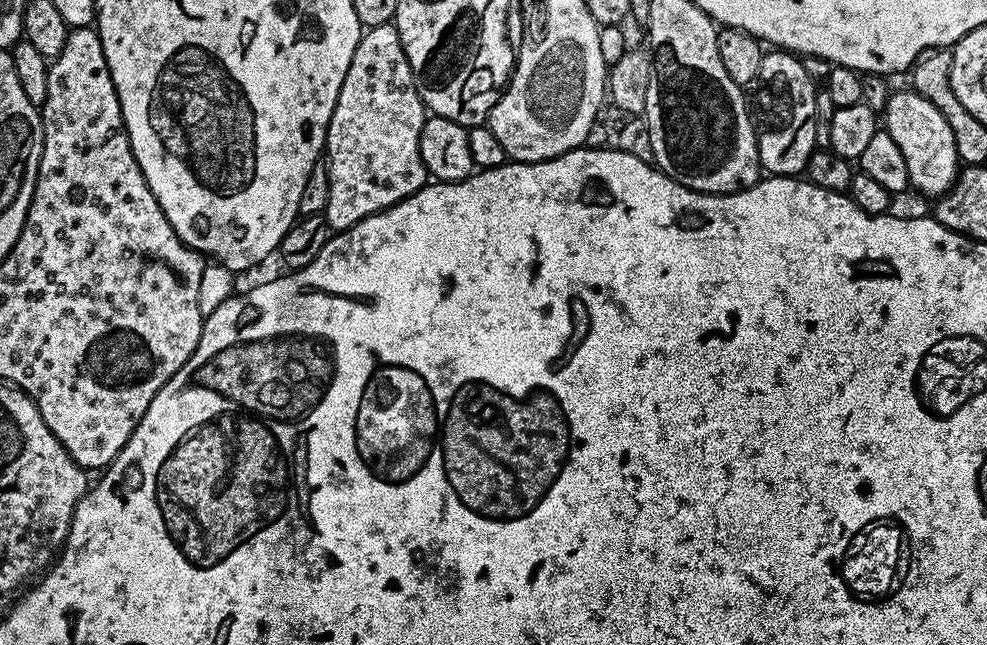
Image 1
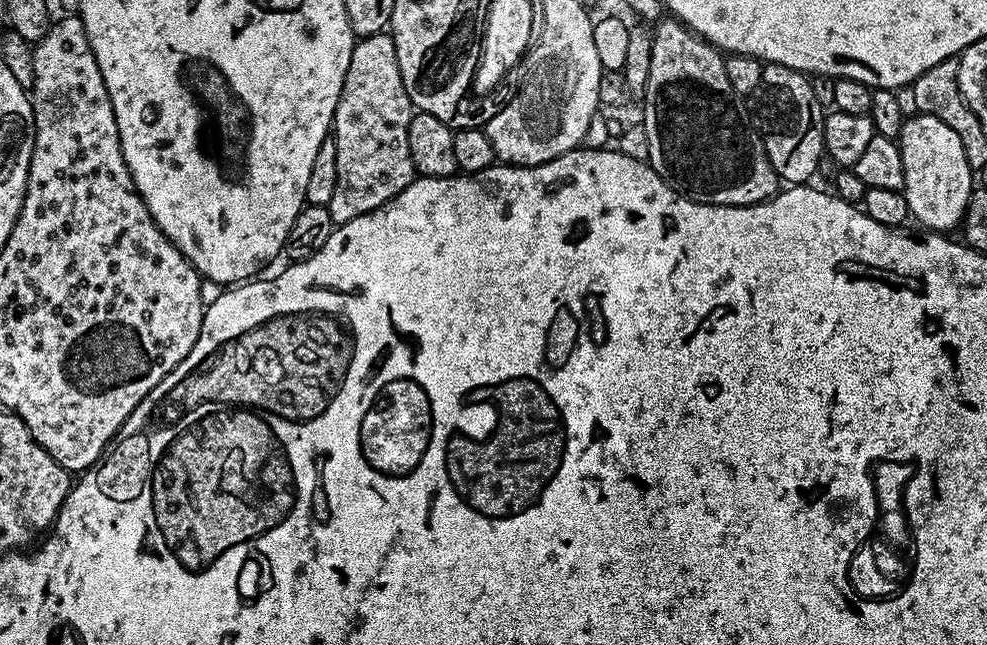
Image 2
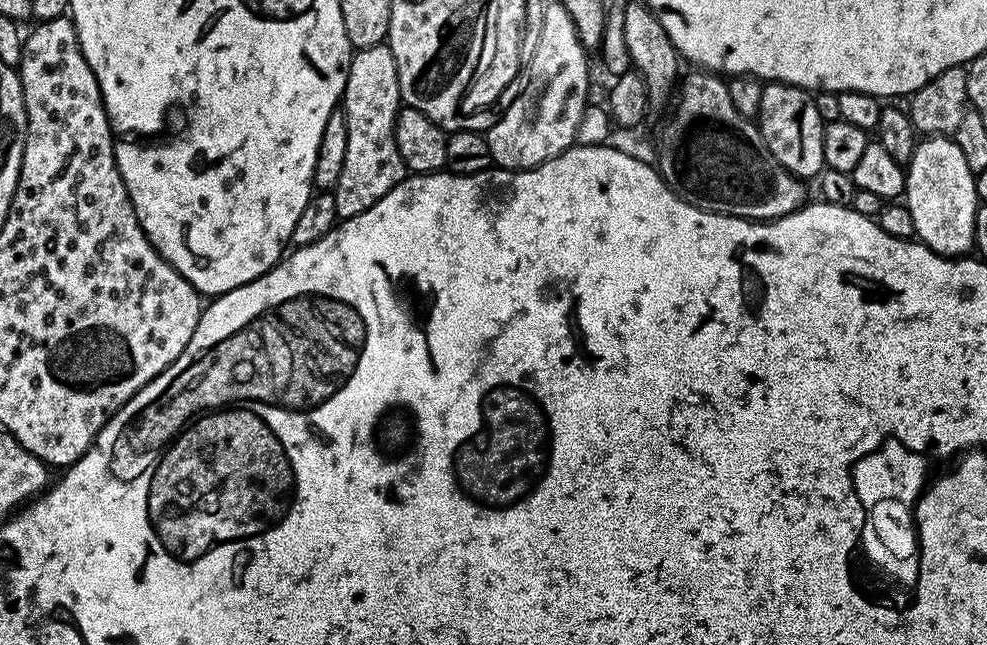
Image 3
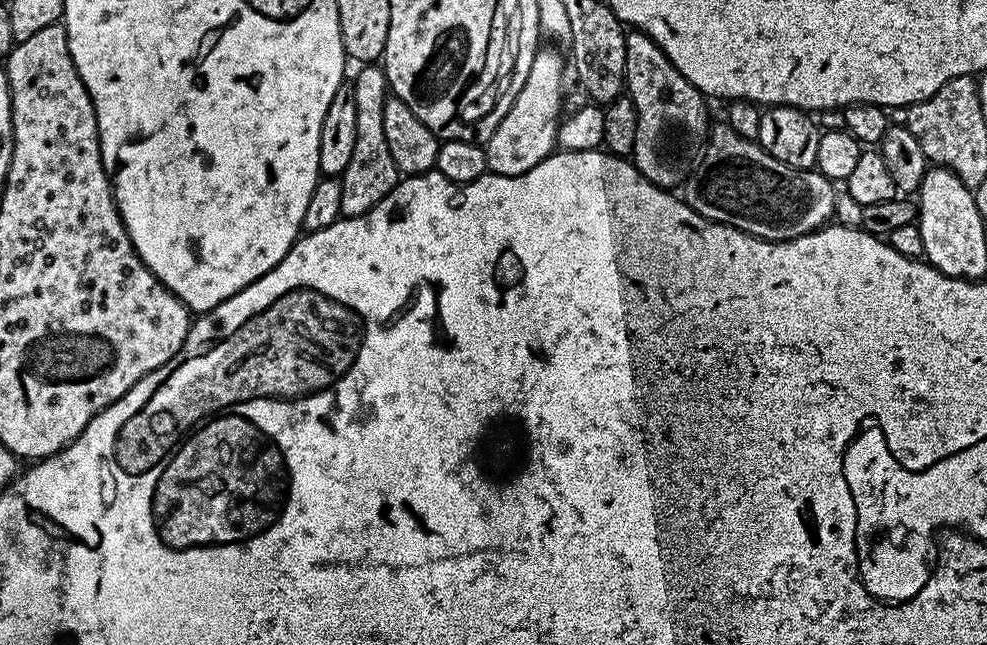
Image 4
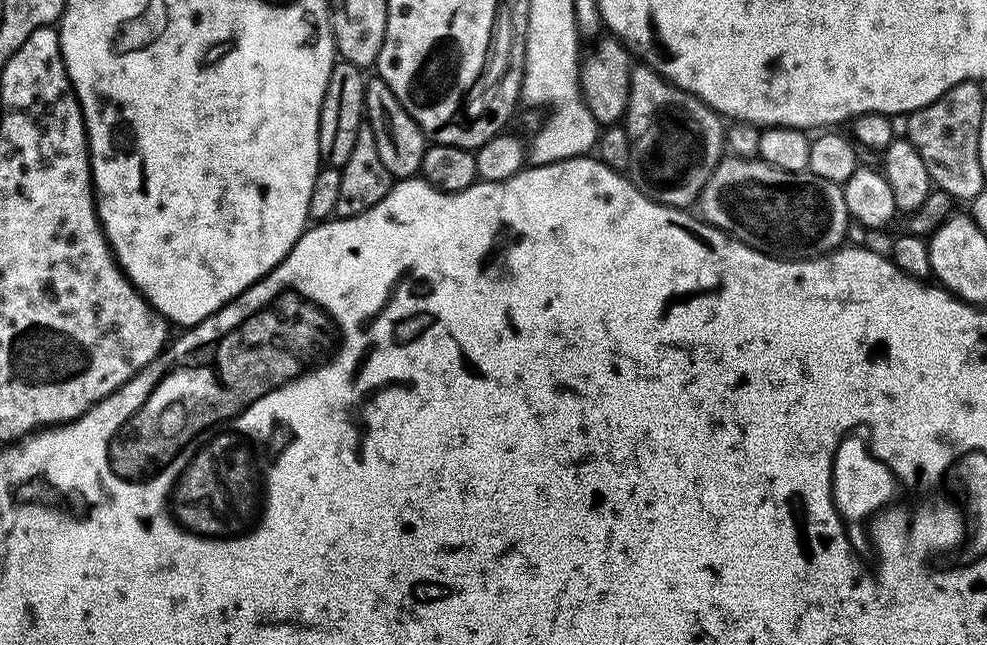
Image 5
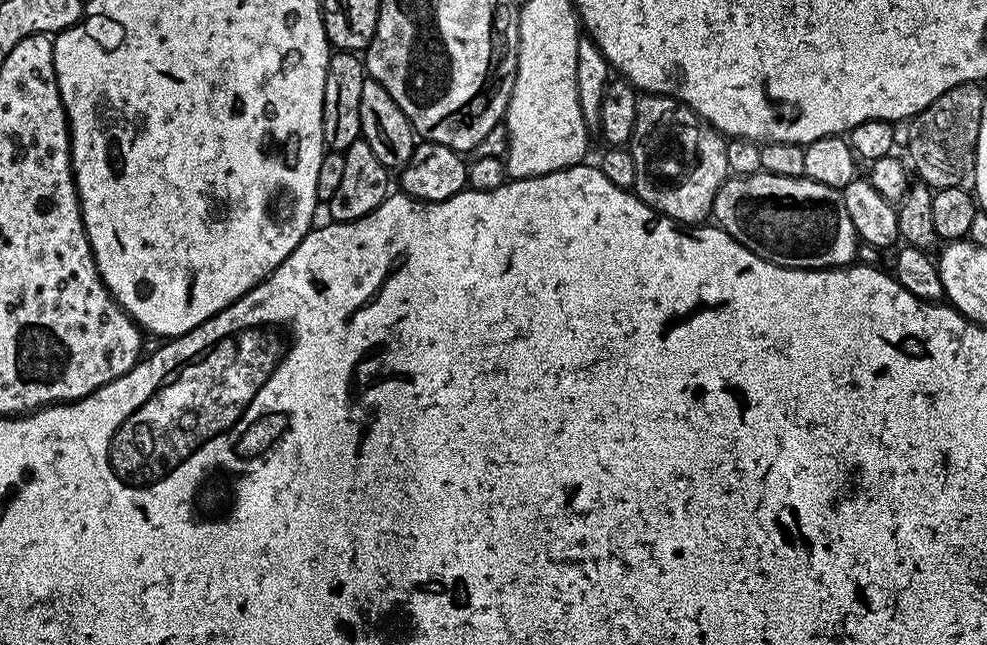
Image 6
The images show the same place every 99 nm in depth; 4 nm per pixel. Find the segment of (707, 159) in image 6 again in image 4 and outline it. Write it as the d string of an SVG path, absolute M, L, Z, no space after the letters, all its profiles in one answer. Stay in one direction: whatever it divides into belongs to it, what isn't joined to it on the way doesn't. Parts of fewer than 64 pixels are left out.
M635 30L626 35L624 86L637 114L631 159L651 184L665 190L675 189L675 184L677 187L686 176L680 169L684 159L705 143L710 131L708 108L704 105L706 97L672 65L646 33Z

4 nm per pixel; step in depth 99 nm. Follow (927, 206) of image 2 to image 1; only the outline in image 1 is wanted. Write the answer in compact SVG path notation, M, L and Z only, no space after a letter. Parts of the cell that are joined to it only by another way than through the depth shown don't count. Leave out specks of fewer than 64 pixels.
M915 90L908 92L893 91L888 98L888 105L882 113L882 124L898 142L898 150L902 150L902 158L906 158L908 183L917 188L924 196L939 198L952 187L961 167L960 156L954 146L954 134L950 134L950 126L942 114L926 98L922 98Z

